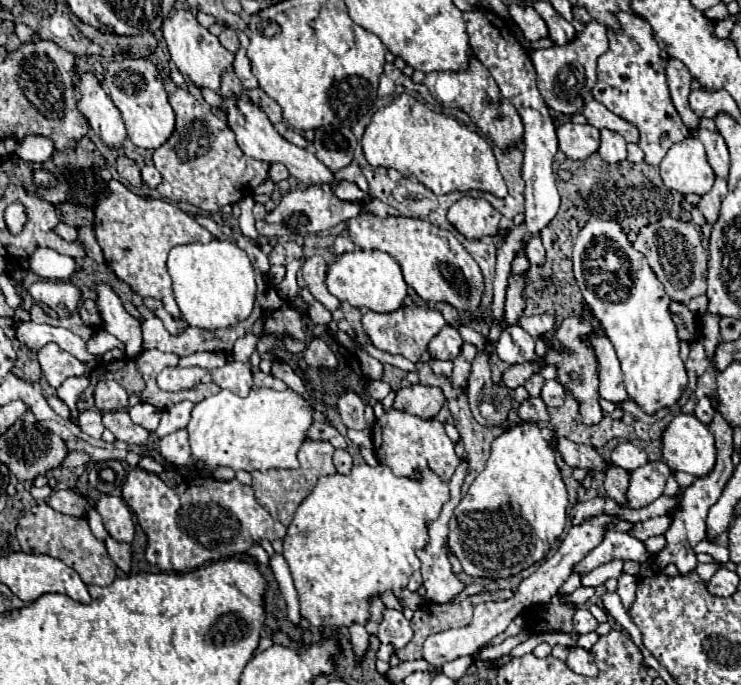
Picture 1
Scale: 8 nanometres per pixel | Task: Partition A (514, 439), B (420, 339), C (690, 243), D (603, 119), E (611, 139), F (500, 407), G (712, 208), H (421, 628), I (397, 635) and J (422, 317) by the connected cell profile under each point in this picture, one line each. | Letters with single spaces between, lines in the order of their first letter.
A
B J
C
D
E
F
G
H
I

